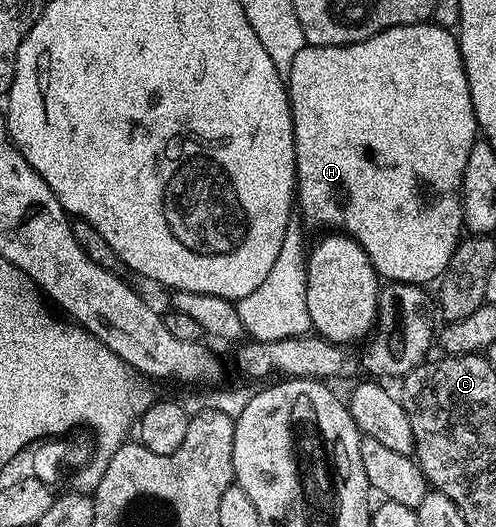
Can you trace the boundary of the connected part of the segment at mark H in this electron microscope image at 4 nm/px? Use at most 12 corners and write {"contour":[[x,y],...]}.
{"contour":[[431,21],[286,77],[298,211],[435,284],[478,141]]}

